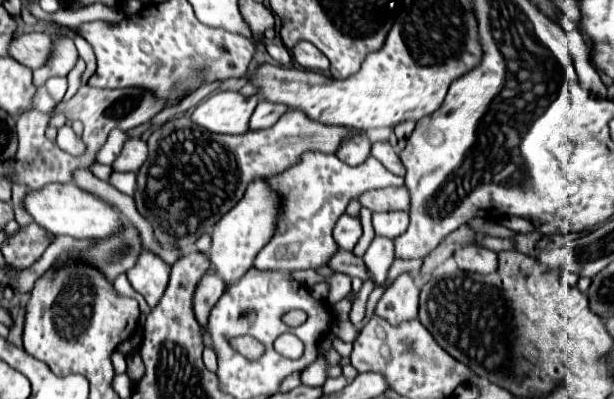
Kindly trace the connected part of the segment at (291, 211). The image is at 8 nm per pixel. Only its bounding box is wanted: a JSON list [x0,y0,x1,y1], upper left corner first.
[255,152,403,272]

